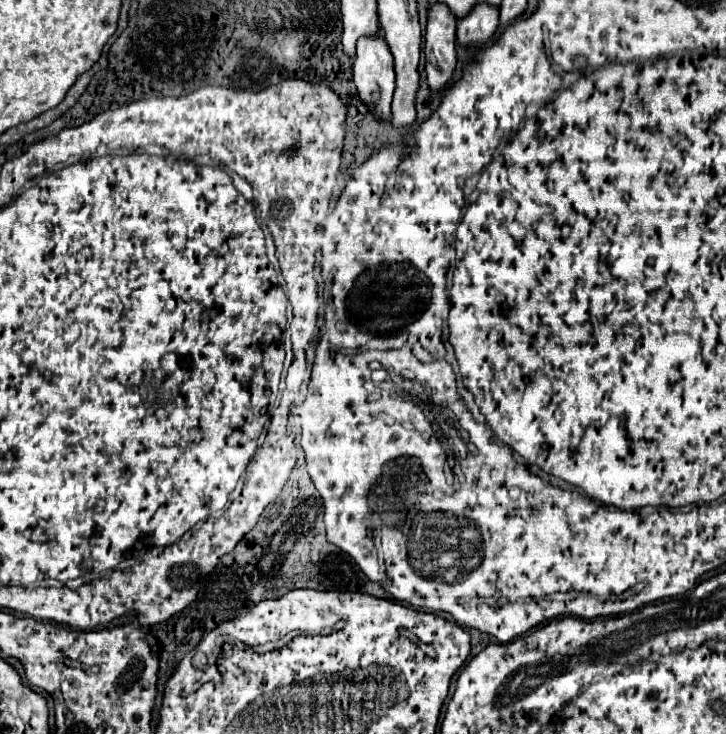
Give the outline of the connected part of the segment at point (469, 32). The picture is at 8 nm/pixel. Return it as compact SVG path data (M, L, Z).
M480 2L466 18L458 22L456 40L464 48L470 44L484 44L492 40L496 28L498 28L498 8Z

